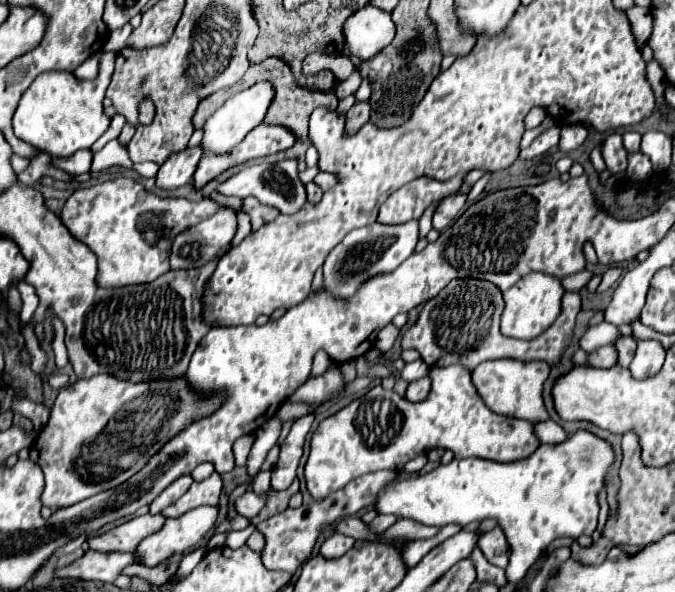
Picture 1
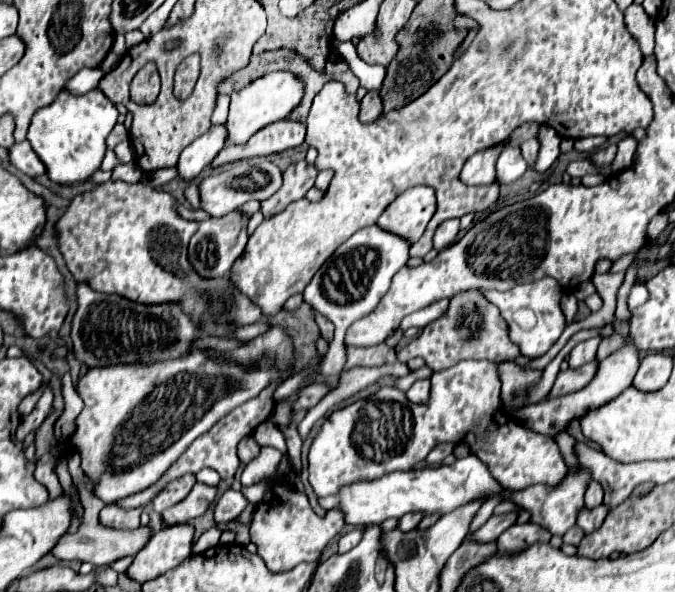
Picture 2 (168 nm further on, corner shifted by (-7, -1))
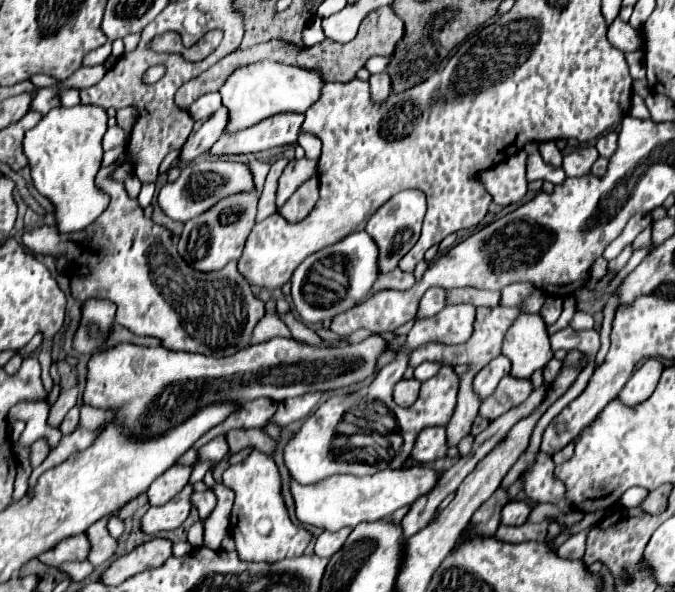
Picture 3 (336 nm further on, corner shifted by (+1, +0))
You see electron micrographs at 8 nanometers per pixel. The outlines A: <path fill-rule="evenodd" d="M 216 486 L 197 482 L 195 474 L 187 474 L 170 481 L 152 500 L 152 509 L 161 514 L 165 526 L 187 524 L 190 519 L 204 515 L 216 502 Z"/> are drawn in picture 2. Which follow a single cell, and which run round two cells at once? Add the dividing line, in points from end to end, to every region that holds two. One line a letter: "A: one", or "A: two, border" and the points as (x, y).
A: two, border (197, 482), (184, 498), (160, 513)

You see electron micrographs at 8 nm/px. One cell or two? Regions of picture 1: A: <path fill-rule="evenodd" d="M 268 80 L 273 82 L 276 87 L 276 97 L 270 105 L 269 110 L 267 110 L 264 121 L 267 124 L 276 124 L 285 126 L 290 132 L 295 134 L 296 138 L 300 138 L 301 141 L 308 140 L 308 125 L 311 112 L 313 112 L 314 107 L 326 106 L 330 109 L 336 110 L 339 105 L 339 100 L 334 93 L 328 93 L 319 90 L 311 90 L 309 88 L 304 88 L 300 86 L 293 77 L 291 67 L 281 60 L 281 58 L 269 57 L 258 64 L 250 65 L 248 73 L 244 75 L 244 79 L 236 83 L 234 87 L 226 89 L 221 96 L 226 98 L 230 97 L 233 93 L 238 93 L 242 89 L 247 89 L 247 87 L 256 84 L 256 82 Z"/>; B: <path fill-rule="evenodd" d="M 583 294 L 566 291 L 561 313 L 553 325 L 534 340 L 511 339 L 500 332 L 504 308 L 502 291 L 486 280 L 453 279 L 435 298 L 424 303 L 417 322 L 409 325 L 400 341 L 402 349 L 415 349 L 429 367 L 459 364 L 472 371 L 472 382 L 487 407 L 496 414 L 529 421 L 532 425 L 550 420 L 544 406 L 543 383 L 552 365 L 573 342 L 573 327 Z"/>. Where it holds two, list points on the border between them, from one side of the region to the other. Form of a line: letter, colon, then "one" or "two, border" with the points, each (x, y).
A: one
B: two, border (551, 365), (543, 359), (525, 361), (505, 357), (481, 361), (471, 370)

